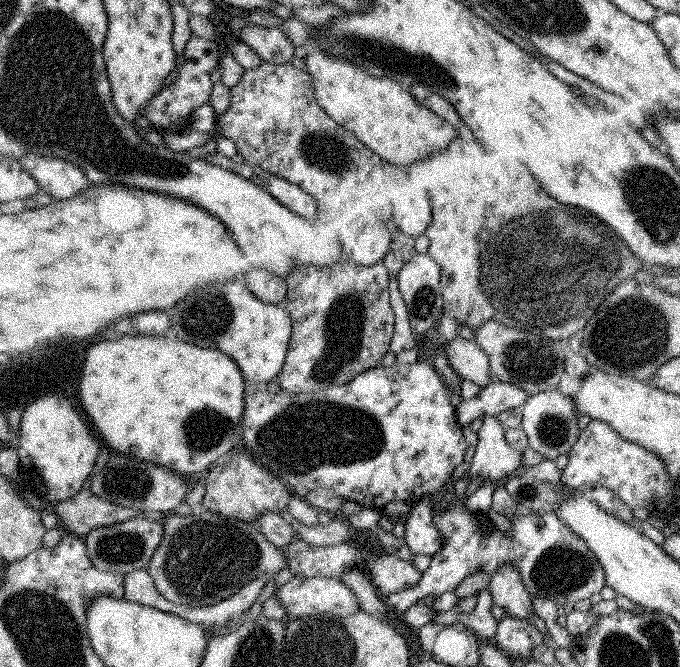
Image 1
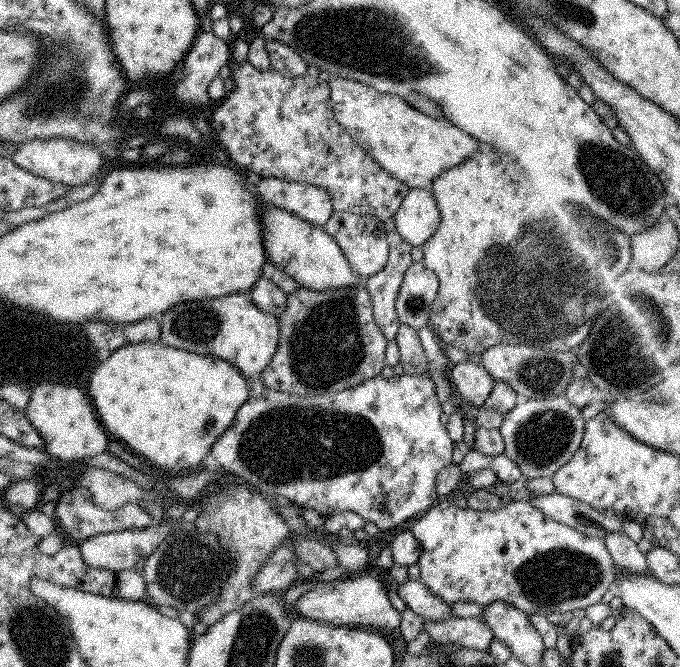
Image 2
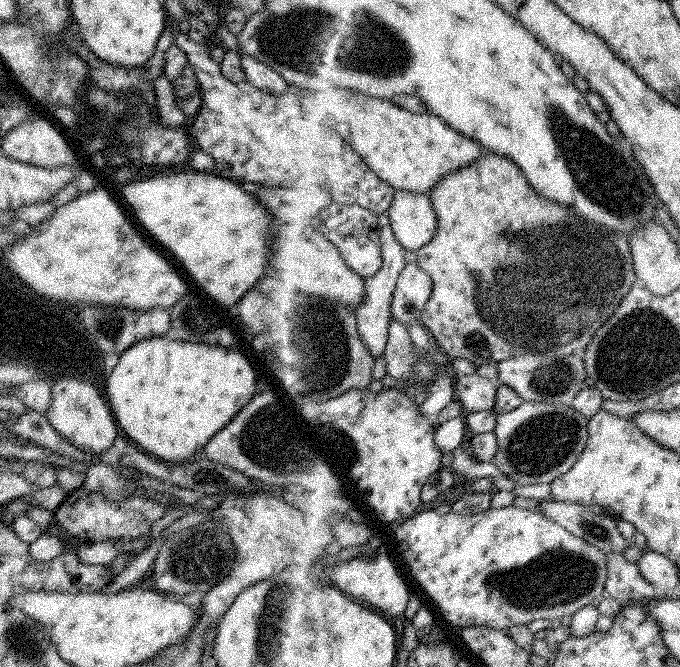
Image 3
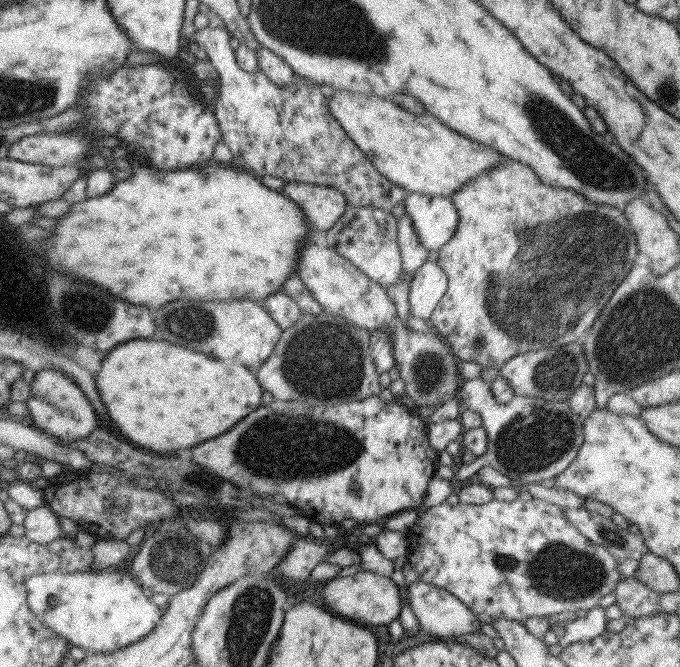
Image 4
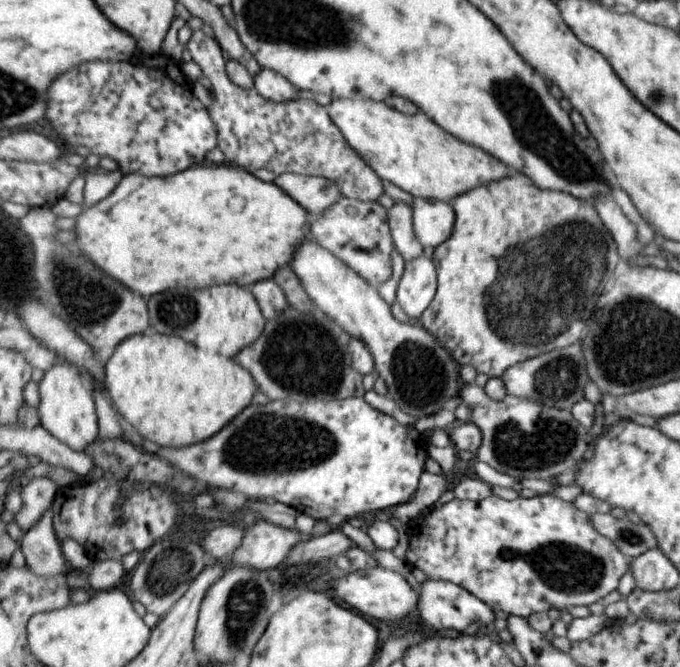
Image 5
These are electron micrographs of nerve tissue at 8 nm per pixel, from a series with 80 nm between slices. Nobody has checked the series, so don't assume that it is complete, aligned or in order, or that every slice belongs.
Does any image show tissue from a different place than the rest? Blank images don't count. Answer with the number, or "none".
none

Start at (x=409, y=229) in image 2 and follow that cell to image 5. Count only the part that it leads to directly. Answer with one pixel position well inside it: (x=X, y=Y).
(x=435, y=222)

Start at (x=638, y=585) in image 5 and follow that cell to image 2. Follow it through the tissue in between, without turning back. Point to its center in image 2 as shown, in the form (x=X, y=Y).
(x=662, y=563)

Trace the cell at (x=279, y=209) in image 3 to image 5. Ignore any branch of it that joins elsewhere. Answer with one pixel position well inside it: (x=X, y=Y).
(x=316, y=193)

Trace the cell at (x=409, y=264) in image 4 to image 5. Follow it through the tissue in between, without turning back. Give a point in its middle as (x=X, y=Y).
(x=401, y=217)

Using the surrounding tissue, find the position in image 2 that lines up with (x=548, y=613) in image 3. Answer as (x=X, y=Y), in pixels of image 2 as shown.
(x=563, y=607)

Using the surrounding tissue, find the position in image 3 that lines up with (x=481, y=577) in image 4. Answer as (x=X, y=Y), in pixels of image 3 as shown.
(x=460, y=594)

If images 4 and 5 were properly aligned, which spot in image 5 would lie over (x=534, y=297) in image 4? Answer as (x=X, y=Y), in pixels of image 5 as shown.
(x=521, y=304)

